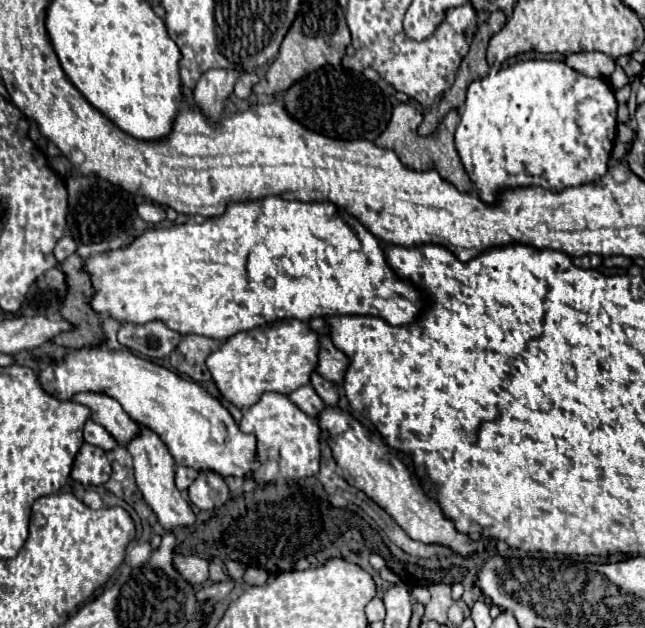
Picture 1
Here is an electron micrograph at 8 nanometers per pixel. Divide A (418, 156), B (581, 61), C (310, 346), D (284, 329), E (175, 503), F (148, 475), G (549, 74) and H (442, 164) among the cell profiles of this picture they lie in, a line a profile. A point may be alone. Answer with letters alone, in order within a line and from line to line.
A H
B
C D
E F
G

